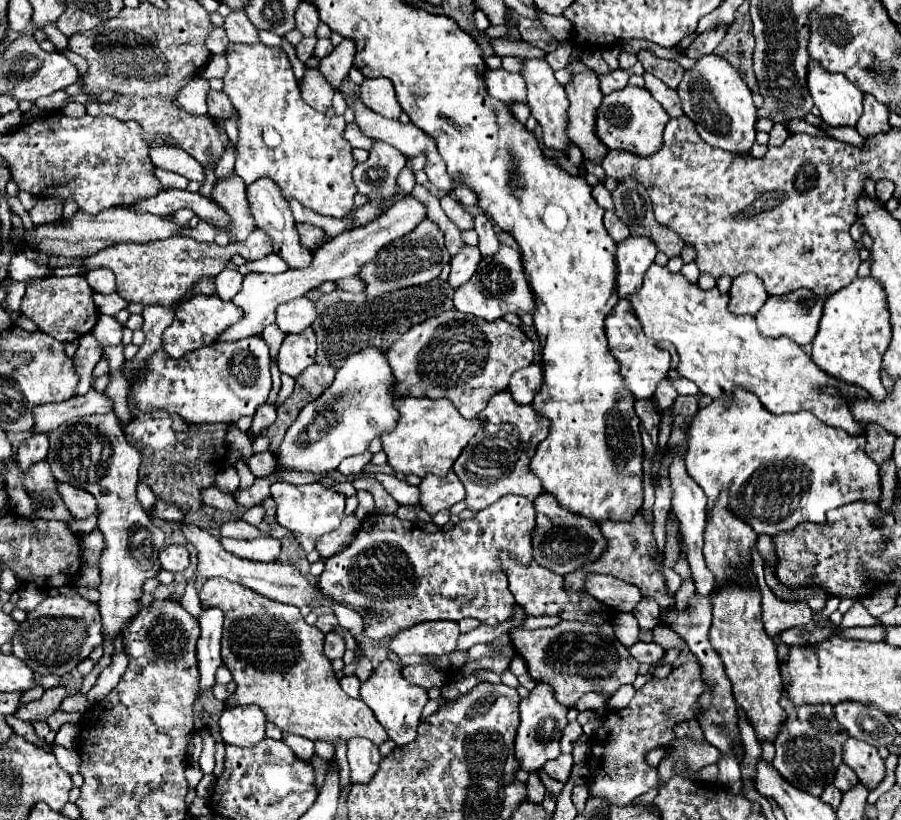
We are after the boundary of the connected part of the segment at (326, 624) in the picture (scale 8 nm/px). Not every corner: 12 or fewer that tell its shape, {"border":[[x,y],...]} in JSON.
{"border":[[335,614],[319,616],[315,626],[327,634],[337,626]]}

